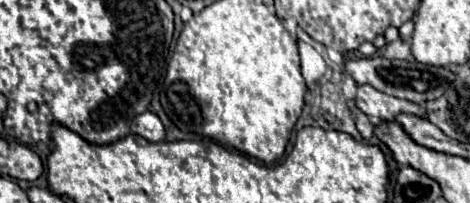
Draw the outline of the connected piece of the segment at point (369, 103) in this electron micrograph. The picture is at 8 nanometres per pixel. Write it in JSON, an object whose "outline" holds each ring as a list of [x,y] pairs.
{"outline":[[[358,85],[358,95],[356,95],[356,105],[368,115],[376,117],[380,121],[394,121],[396,115],[408,113],[408,115],[420,115],[426,119],[426,109],[424,105],[418,103],[408,103],[408,99],[396,99],[392,95],[386,95],[382,91],[376,91],[370,85]]]}

